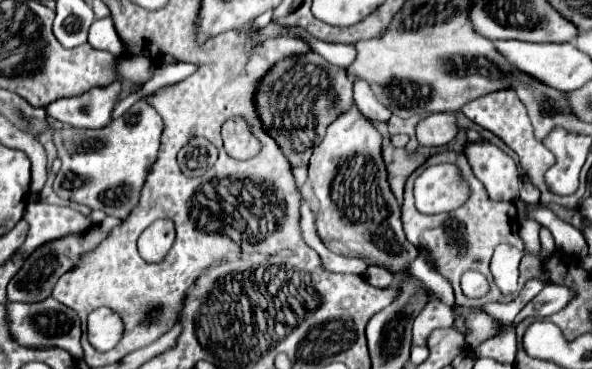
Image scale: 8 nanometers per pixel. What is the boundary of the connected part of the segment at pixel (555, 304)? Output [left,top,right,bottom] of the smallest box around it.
[513,285,575,327]

